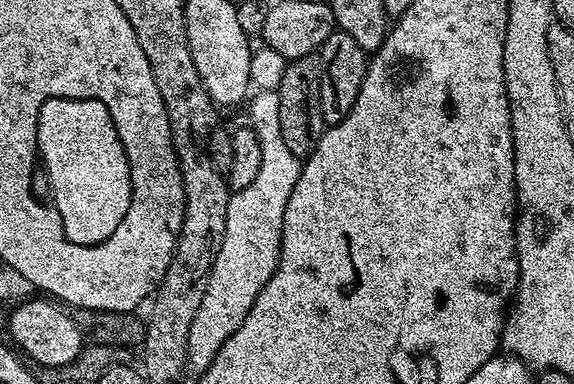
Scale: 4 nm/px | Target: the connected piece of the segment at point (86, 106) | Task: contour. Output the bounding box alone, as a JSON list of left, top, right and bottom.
[35,99,132,245]

